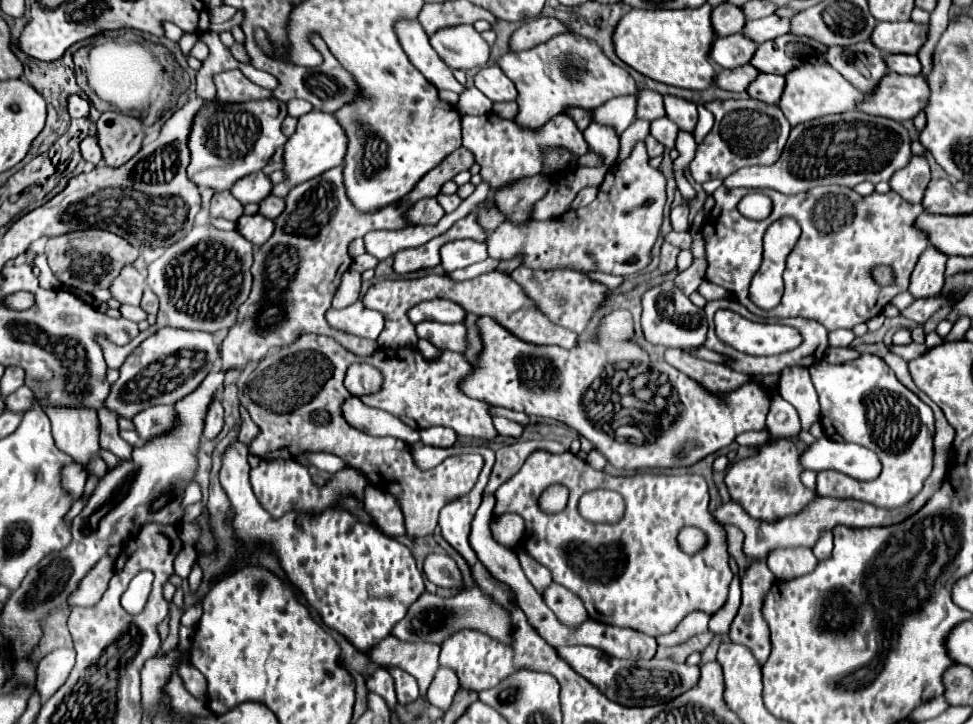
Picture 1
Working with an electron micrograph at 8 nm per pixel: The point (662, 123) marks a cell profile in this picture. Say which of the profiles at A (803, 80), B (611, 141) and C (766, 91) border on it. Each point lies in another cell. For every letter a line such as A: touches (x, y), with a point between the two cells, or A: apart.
A: apart
B: apart
C: apart

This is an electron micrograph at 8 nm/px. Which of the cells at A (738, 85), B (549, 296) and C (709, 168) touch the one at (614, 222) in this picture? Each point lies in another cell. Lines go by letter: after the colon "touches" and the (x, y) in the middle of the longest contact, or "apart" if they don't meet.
A: apart
B: touches (550, 270)
C: apart

